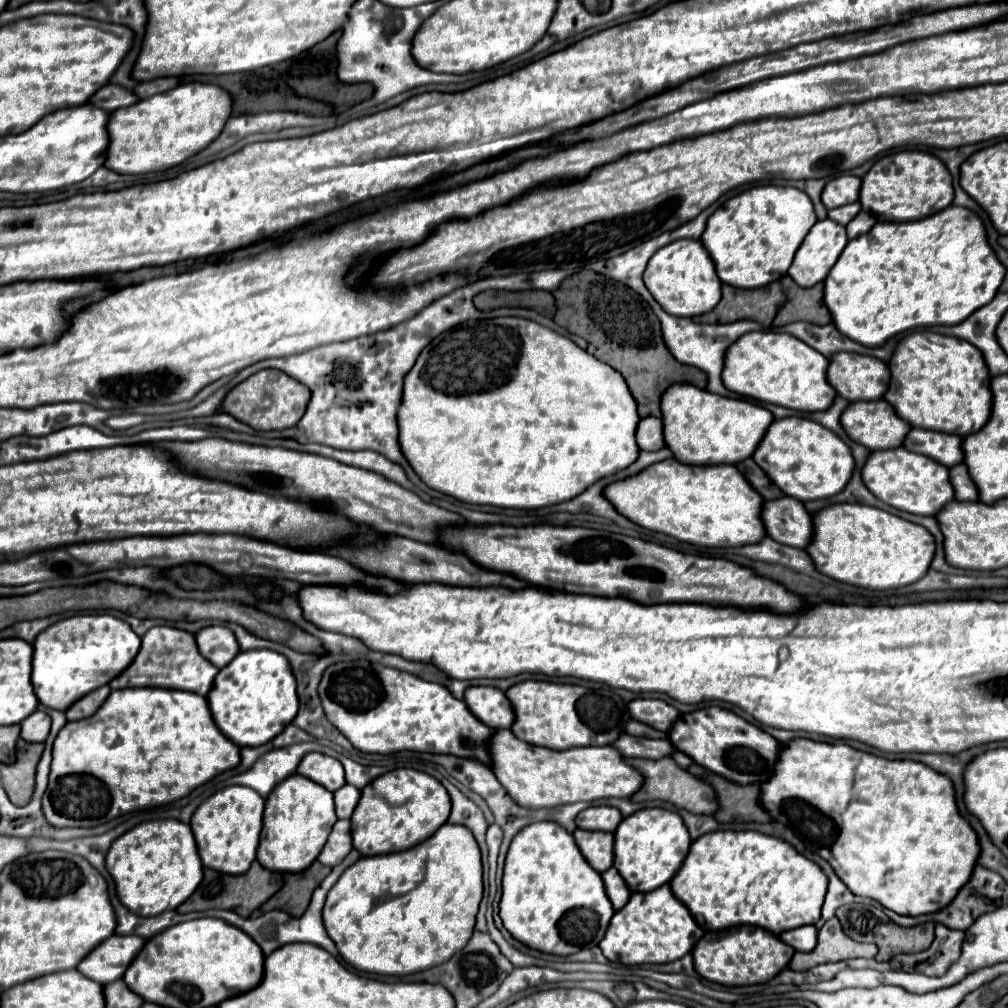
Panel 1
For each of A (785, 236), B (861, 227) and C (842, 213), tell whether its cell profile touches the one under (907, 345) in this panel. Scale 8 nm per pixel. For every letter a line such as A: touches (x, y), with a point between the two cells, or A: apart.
A: apart
B: apart
C: apart

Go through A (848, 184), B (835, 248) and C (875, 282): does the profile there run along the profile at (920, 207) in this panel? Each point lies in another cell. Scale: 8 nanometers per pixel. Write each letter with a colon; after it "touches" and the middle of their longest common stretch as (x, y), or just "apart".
A: touches (859, 189)
B: apart
C: touches (914, 220)

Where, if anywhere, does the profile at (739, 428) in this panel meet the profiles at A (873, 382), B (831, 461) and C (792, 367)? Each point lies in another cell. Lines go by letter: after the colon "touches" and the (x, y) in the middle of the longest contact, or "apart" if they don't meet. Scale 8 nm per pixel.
A: apart
B: touches (760, 437)
C: touches (751, 400)

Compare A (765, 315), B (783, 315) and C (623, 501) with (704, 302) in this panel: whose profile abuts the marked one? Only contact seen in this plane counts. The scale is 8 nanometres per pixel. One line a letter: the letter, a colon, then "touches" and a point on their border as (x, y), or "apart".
A: touches (715, 305)
B: apart
C: apart

